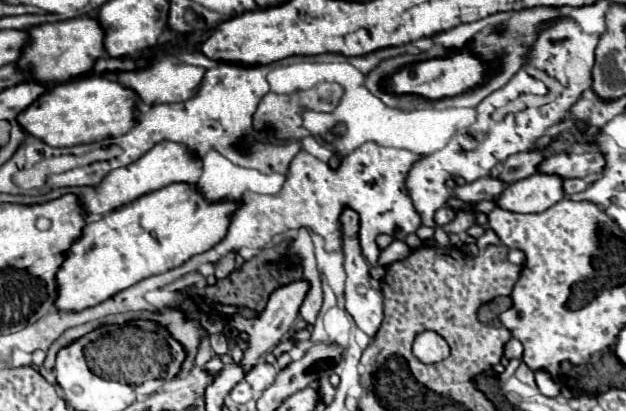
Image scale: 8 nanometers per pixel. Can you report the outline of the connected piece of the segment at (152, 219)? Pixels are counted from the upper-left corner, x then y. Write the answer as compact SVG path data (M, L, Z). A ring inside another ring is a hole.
M176 182L90 222L84 226L82 238L68 250L56 274L56 306L78 312L112 298L144 278L182 266L188 258L210 250L224 238L236 206L240 206L240 202L208 202L196 186Z

